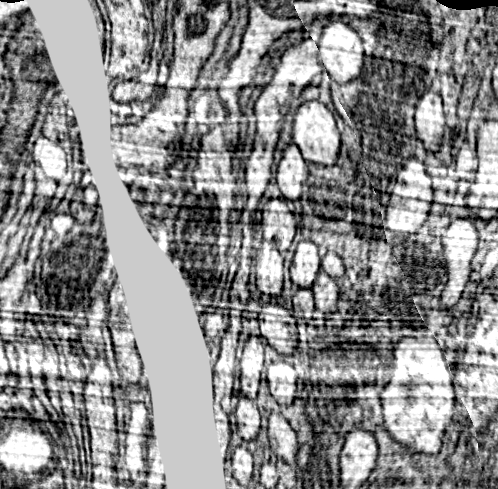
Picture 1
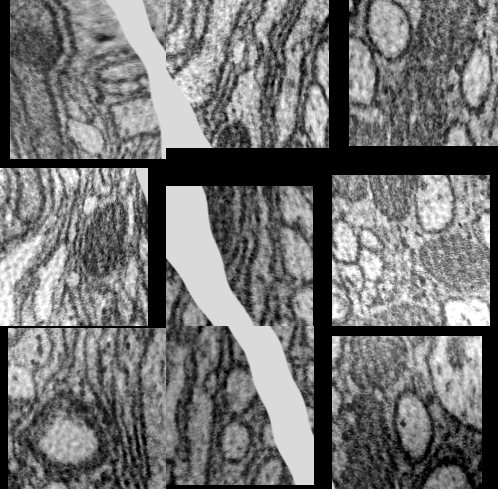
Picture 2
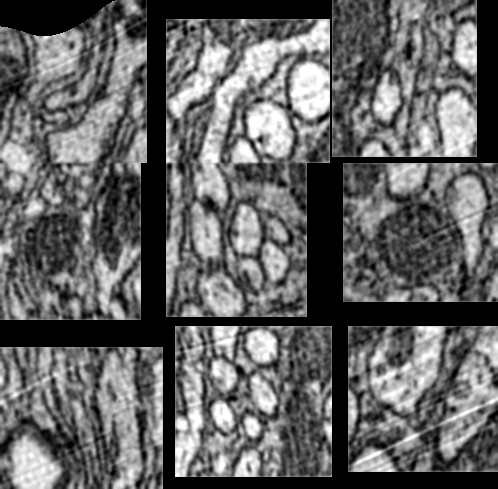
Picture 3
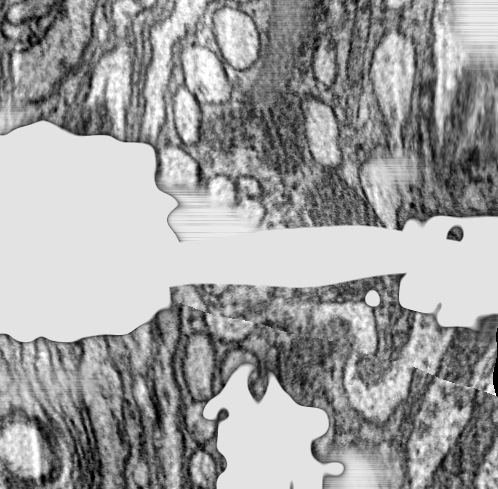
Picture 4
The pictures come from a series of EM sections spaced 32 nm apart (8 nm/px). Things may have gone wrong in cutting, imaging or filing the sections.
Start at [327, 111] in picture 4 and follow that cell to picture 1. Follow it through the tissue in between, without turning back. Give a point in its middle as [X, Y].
[410, 201]

